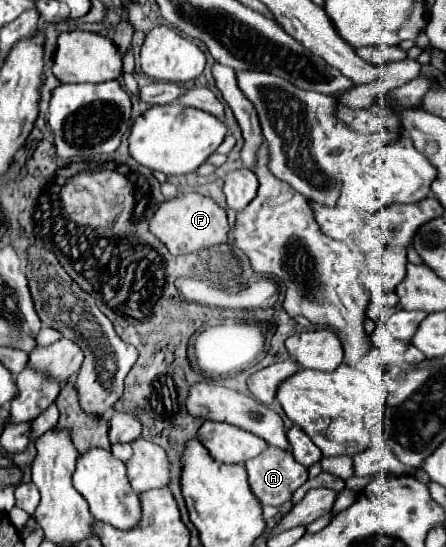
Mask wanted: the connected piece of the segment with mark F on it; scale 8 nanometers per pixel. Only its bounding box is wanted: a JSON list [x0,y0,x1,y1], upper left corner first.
[150,192,228,254]

